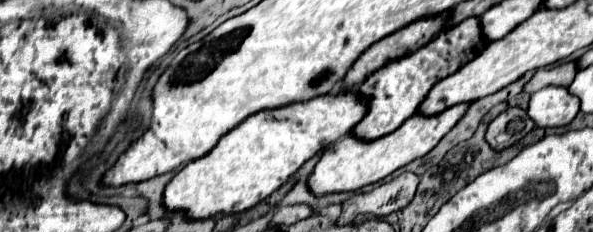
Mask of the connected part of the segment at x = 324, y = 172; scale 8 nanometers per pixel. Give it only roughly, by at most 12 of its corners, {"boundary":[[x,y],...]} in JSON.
{"boundary":[[471,103],[415,113],[393,133],[347,133],[323,151],[311,191],[357,191],[425,157]]}

